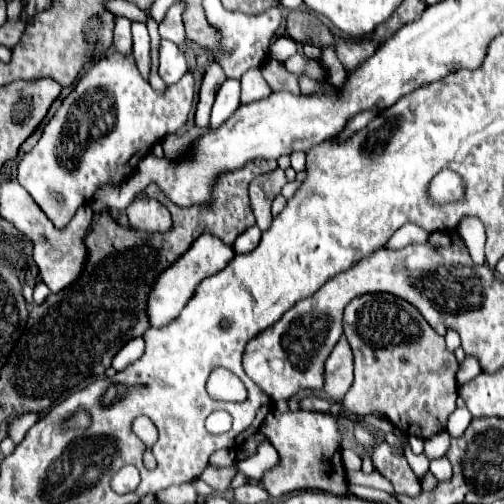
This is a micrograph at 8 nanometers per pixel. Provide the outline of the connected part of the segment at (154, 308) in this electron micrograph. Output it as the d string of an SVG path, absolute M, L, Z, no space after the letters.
M203 233L197 241L193 241L191 249L183 253L177 263L173 263L157 281L153 283L153 289L149 291L149 301L147 301L147 313L149 313L149 325L151 327L165 327L181 309L187 305L189 297L195 293L195 287L209 275L219 273L231 259L235 257L235 251L231 245L225 245L219 241L219 237L213 237L211 233Z

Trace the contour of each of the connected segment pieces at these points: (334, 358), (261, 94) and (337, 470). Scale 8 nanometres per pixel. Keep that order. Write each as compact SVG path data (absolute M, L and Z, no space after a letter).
M343 335L333 347L331 355L325 361L325 385L323 391L331 401L339 401L345 397L353 383L353 353Z
M257 68L249 69L241 77L241 105L265 99L271 95L271 87L267 85L267 81L262 77Z
M271 411L269 417L265 417L261 431L267 431L267 441L271 441L281 457L279 465L261 479L265 491L271 497L283 497L303 489L319 489L331 495L349 495L345 467L341 461L341 433L333 415L315 411Z

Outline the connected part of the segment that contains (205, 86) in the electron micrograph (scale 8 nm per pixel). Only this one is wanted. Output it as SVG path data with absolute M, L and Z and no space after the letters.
M215 61L207 67L207 73L203 77L201 83L201 93L199 93L199 103L197 103L197 111L195 111L195 125L197 127L209 127L209 113L215 101L215 95L219 91L219 87L225 83L225 73L221 69L221 65L217 65Z

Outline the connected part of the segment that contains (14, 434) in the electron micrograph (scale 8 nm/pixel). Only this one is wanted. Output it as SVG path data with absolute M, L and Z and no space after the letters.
M27 413L27 415L21 415L19 419L15 419L15 421L9 425L9 429L11 429L9 437L11 437L15 443L21 443L23 437L25 437L25 433L35 425L35 421L37 421L39 417L41 417L39 413Z

